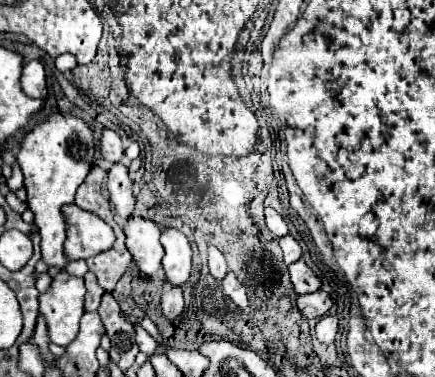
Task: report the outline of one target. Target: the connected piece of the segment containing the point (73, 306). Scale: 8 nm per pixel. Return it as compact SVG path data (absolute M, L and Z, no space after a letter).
M61 270L53 276L47 292L39 294L39 314L47 322L47 332L53 344L67 346L79 334L79 320L83 316L83 278Z

